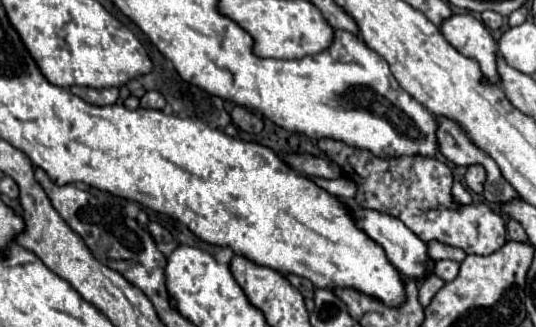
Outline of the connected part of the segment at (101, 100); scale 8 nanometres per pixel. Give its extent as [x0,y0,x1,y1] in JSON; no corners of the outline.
[70,86,118,106]

